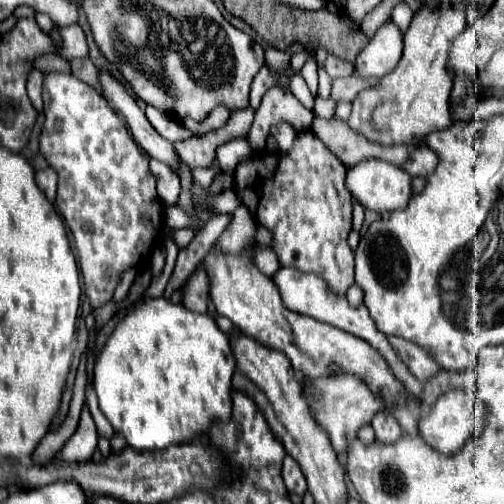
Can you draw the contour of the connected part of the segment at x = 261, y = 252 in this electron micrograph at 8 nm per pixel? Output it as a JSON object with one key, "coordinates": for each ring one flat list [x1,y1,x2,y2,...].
{"coordinates":[[257,246,257,249,253,252,253,261,255,261,255,265,257,265,265,275,269,275,269,277,281,267,277,255,275,255,271,249,265,251,261,246]]}

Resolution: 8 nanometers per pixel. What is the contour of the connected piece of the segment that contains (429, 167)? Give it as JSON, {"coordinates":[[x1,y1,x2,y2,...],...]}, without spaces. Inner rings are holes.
{"coordinates":[[421,145,421,147,415,147,409,155,409,159,401,165,411,177,427,177,429,173,433,173,437,165,437,155,431,153,429,147]]}

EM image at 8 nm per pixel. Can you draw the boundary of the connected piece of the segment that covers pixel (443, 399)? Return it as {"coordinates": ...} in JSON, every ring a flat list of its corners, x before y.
{"coordinates":[[463,389,459,391,447,391,443,393,437,403,431,407,429,415,421,415,417,429,421,439,433,447,435,451,443,453,443,455,451,455,457,453,457,449,461,449,461,445,465,445,465,441,469,441,469,437,473,437,477,433,477,427,481,423,481,417,485,415,485,409,481,409,479,401,473,401]]}

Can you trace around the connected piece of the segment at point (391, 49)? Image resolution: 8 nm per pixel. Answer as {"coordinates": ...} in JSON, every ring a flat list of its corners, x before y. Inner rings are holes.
{"coordinates":[[387,21,383,27,377,29,367,47,357,55,353,73,361,77,385,77,397,67,401,51,403,33,393,21]]}

